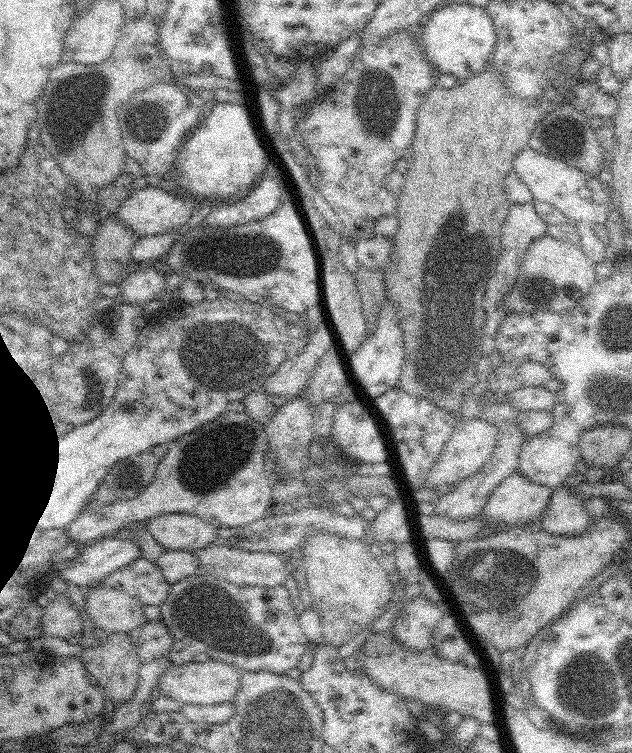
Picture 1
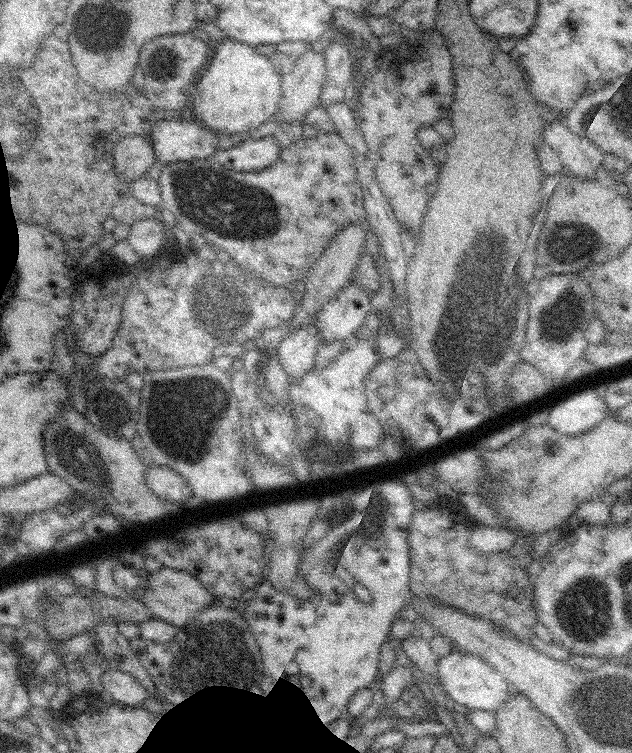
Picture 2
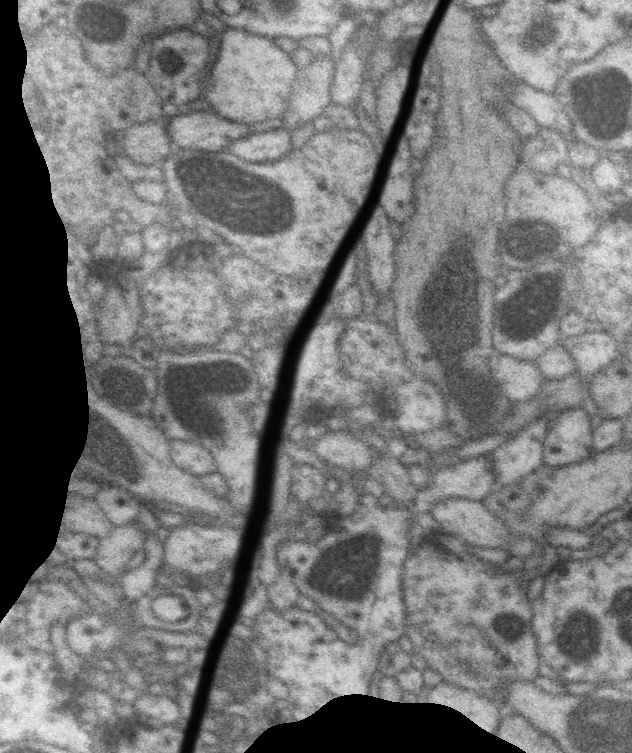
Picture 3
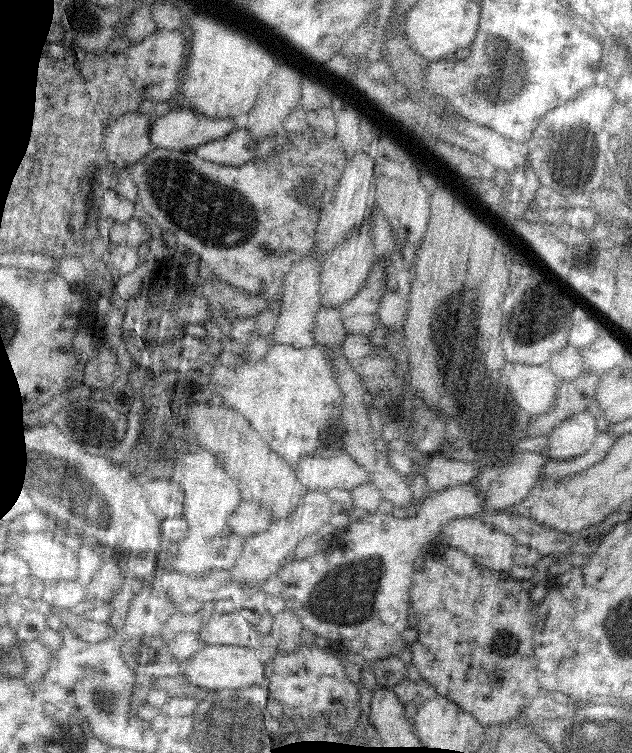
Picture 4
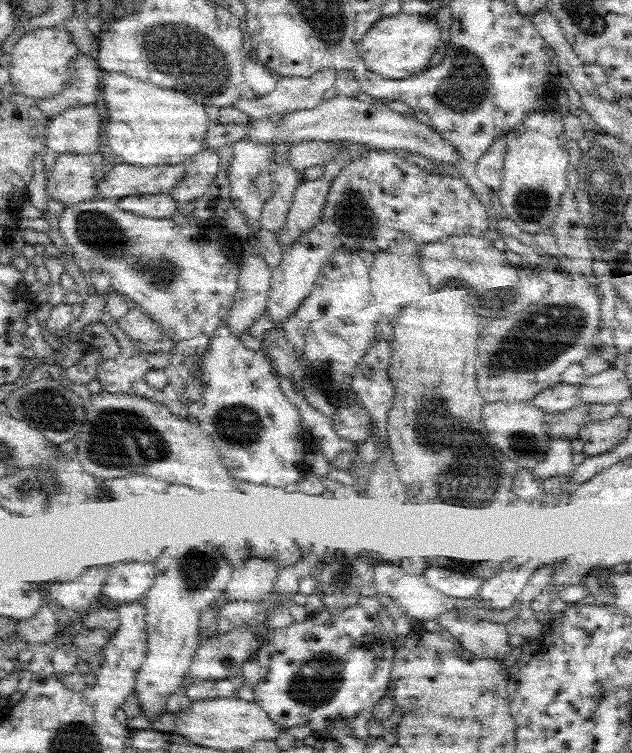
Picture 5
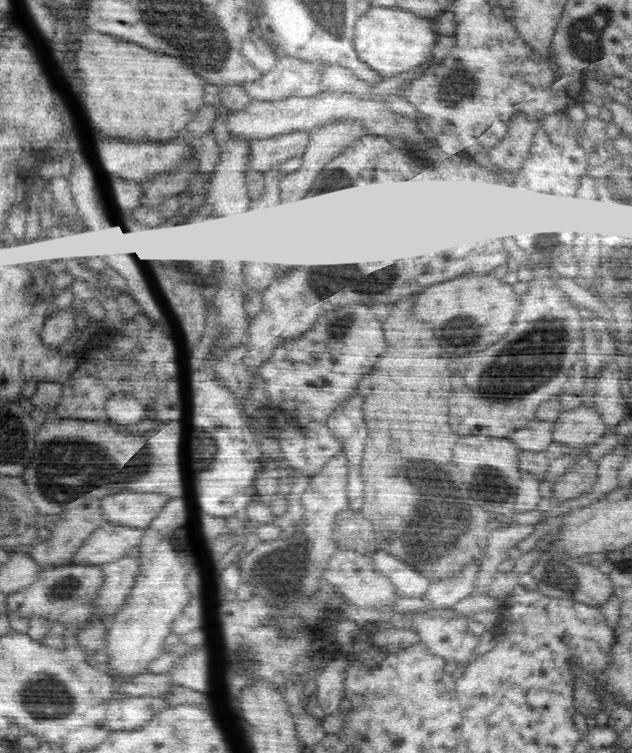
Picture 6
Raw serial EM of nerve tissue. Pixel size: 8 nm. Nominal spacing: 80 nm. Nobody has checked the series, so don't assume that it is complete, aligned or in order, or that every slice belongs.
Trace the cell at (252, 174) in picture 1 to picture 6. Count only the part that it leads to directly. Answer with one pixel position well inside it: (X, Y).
(134, 93)

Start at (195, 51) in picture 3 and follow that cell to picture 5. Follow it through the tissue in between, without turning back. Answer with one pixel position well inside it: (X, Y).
(76, 130)

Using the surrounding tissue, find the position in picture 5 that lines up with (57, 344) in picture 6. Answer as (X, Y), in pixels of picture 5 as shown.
(54, 339)

